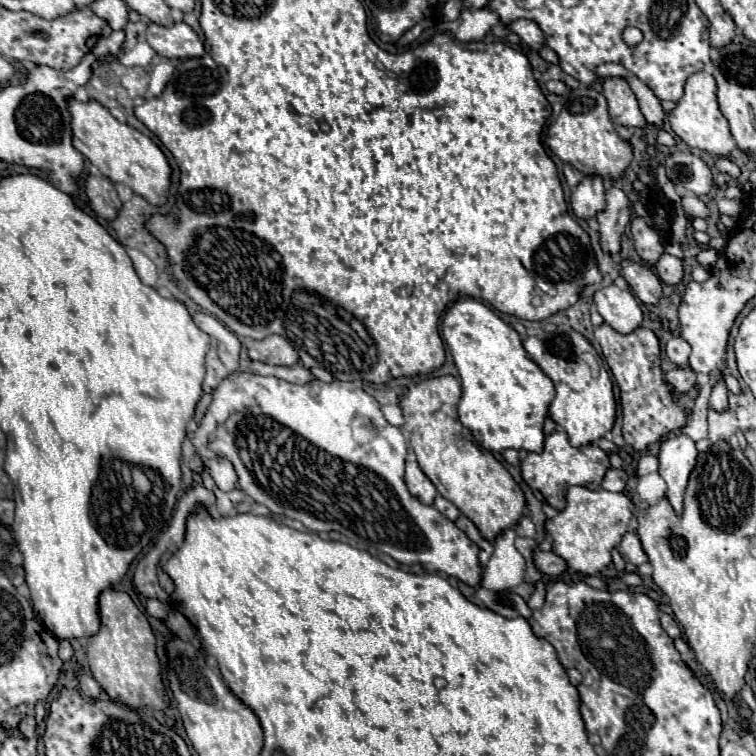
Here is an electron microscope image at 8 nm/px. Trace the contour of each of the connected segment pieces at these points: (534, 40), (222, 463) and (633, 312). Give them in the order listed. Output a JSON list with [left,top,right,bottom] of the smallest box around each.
[[509,21,545,51],[205,457,237,491],[593,285,643,333]]

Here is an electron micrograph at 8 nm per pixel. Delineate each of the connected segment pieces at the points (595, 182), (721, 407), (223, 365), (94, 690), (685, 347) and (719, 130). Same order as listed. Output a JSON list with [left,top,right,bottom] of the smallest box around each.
[[571,175,605,219],[711,377,729,411],[193,311,241,393],[77,673,101,699],[665,337,691,367],[669,73,735,157]]

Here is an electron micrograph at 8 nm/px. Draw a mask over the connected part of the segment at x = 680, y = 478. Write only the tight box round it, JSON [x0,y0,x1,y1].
[657,433,697,513]

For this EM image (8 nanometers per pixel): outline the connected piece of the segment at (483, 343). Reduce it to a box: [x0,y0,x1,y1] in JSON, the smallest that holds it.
[441,298,553,453]

